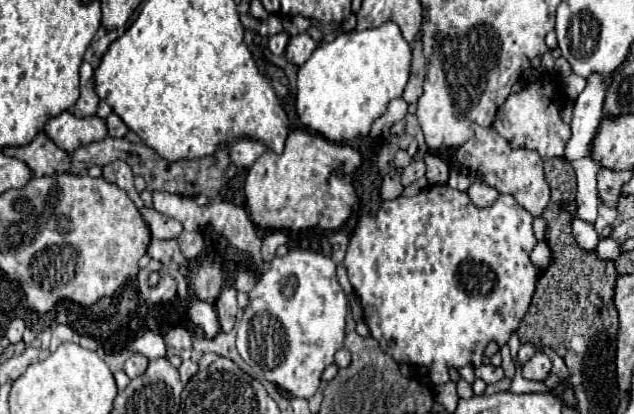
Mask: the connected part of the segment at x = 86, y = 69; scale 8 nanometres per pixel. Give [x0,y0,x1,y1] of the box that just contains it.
[68,63,98,117]

